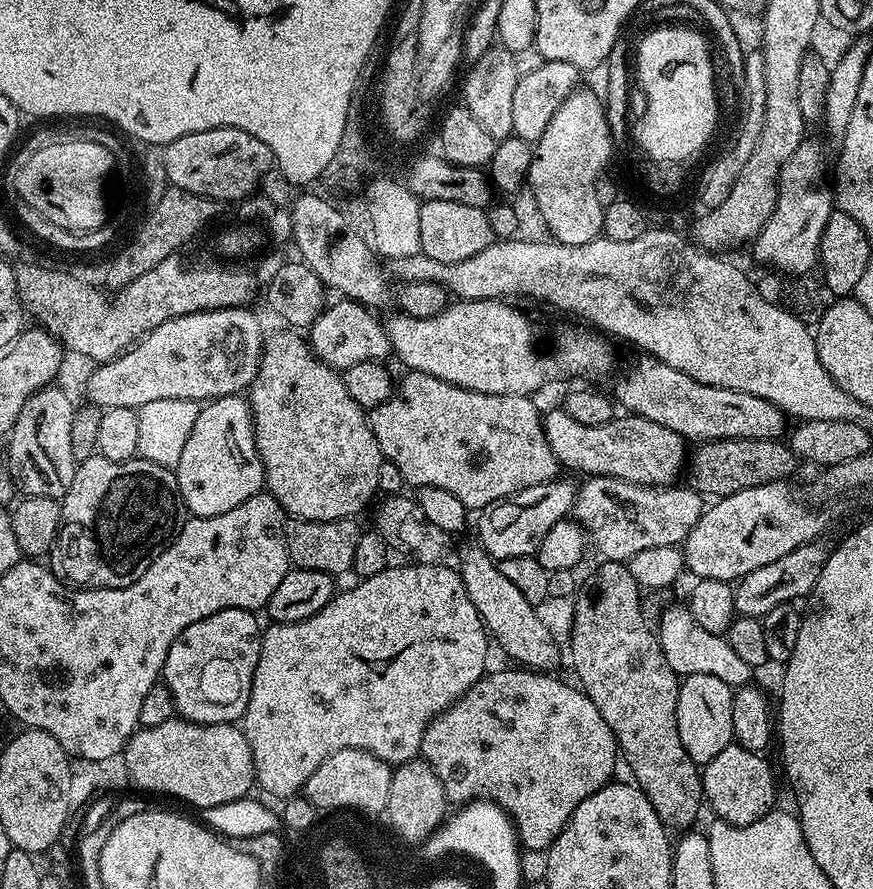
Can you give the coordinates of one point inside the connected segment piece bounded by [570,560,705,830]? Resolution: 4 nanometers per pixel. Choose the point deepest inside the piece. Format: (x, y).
(617, 656)

